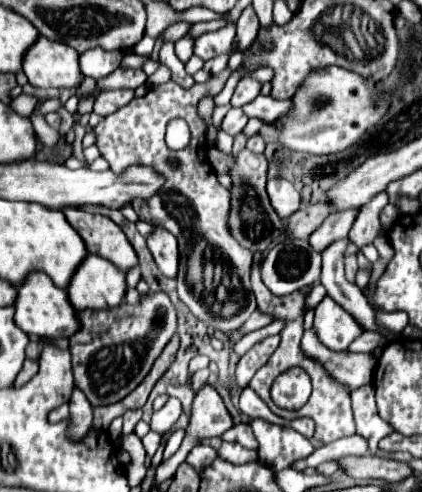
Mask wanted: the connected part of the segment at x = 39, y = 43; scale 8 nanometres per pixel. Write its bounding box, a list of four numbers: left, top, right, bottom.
[22,35,82,89]

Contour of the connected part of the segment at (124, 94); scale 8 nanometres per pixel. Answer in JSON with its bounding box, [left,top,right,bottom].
[94,89,134,117]

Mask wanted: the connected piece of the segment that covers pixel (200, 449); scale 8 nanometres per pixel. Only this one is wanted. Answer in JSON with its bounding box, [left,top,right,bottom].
[186,444,216,473]

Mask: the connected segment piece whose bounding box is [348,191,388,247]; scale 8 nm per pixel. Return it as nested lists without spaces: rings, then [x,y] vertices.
[[[380,191],[370,203],[366,203],[364,207],[360,207],[360,211],[356,215],[356,221],[354,221],[354,225],[352,225],[350,233],[348,233],[348,239],[356,247],[372,243],[380,235],[380,231],[382,231],[380,211],[384,209],[386,203],[388,203],[388,193]]]

